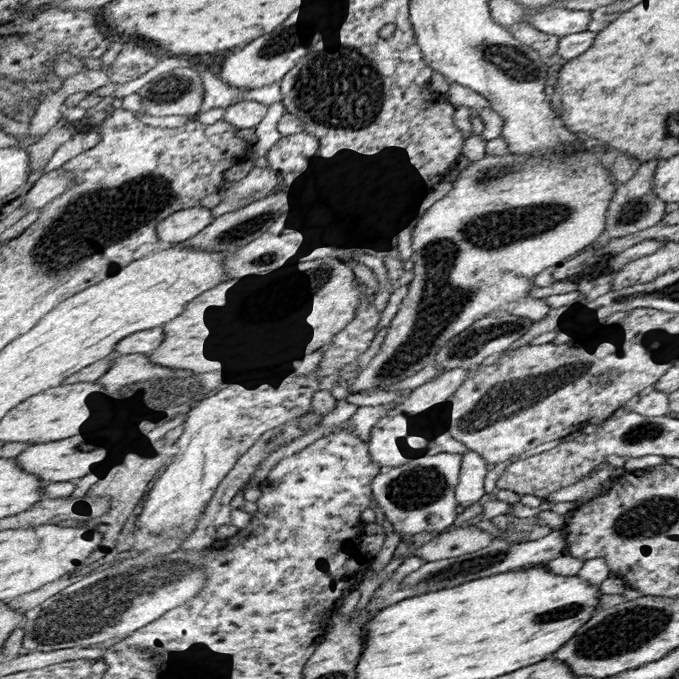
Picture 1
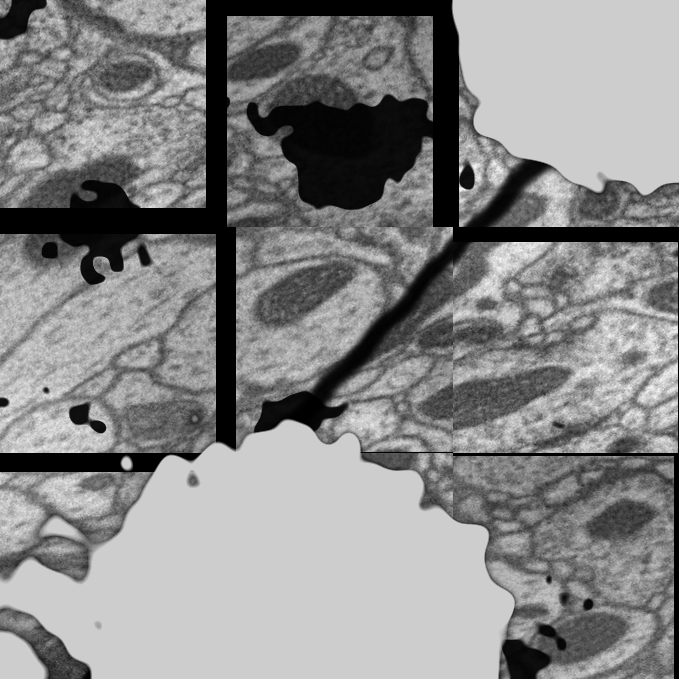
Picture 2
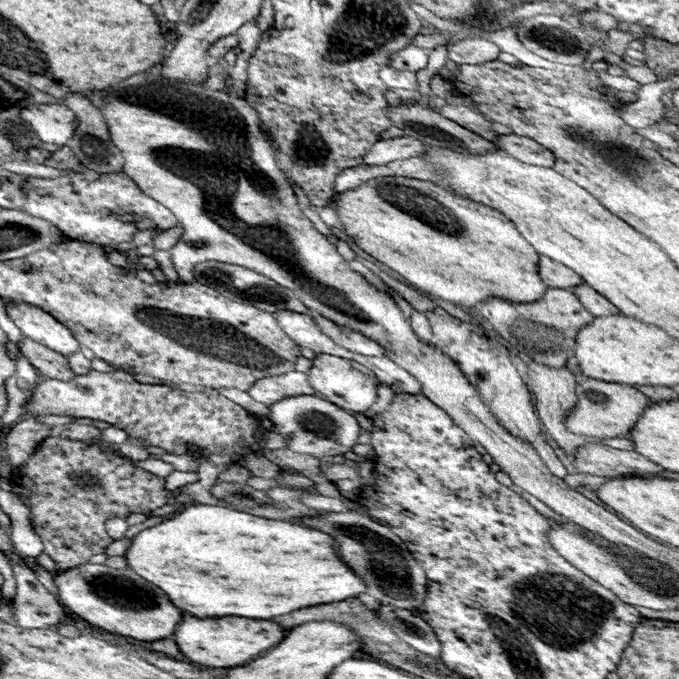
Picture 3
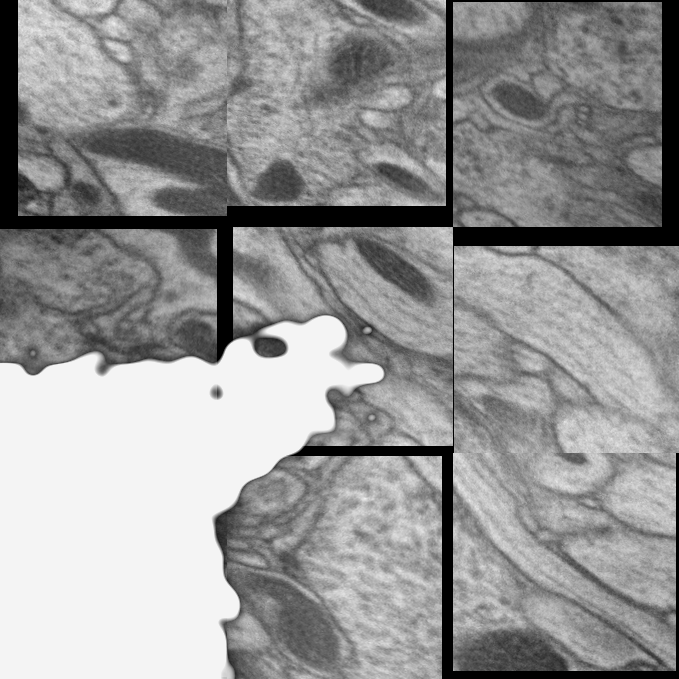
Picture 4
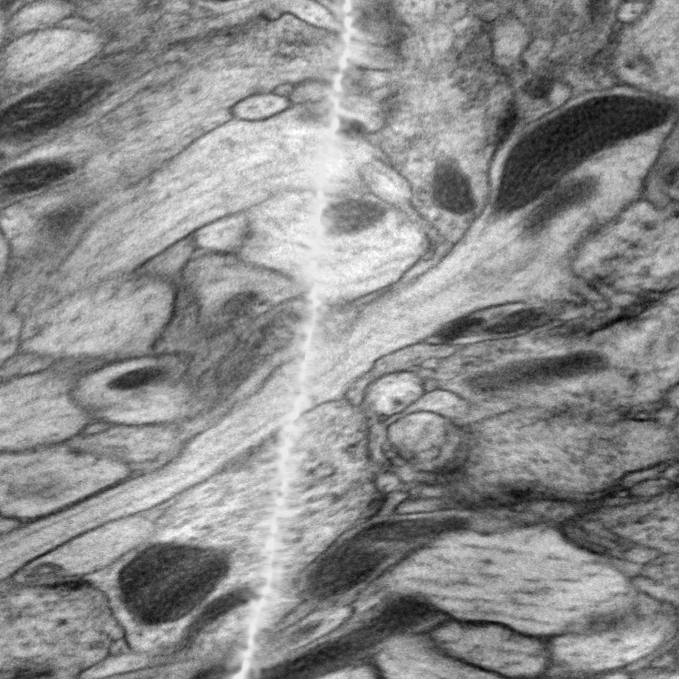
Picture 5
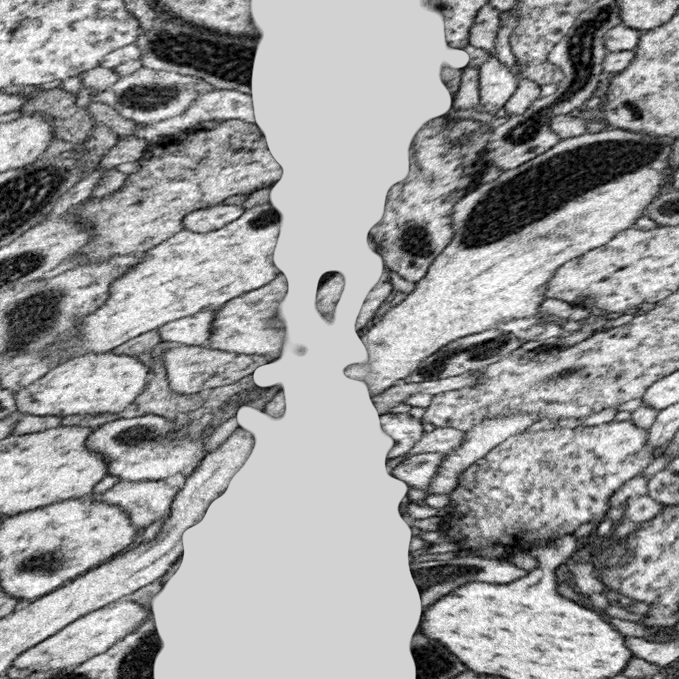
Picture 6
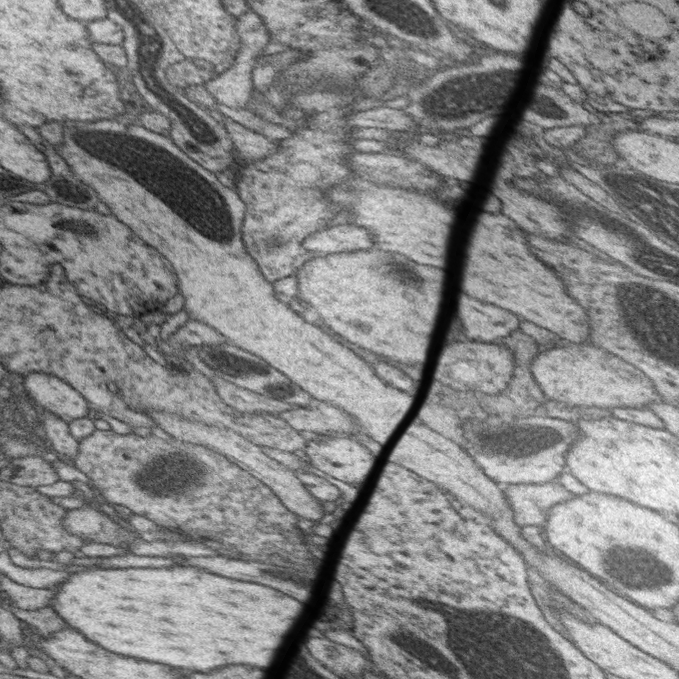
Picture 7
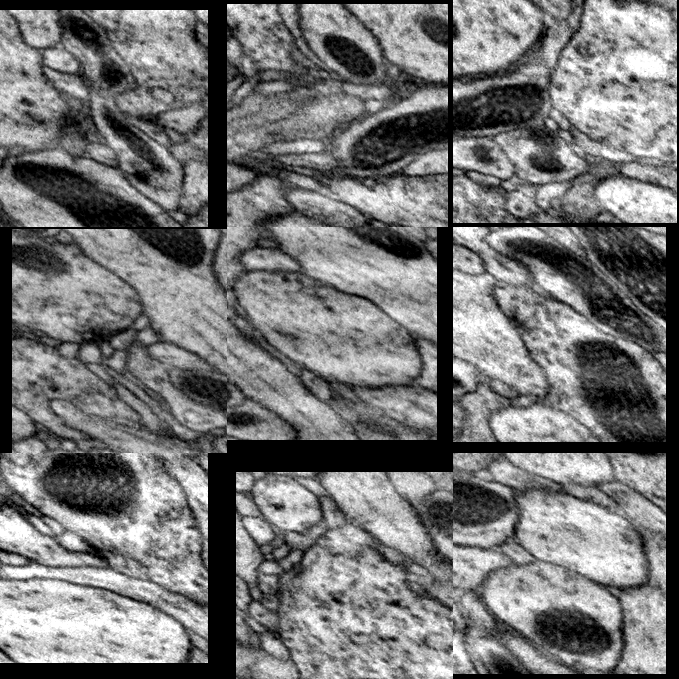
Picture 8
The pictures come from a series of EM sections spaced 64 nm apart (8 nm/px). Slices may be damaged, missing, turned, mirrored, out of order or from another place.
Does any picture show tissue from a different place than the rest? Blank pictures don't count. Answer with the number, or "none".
none

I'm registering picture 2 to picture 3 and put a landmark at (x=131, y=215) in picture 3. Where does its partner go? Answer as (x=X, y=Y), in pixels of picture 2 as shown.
(x=560, y=276)

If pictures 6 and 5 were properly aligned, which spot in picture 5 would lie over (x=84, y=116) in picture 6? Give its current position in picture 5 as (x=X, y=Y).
(x=154, y=14)

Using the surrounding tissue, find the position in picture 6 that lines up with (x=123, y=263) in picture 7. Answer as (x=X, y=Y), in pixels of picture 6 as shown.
(x=616, y=270)

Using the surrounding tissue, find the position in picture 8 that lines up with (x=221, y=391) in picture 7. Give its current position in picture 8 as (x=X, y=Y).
(x=179, y=409)

